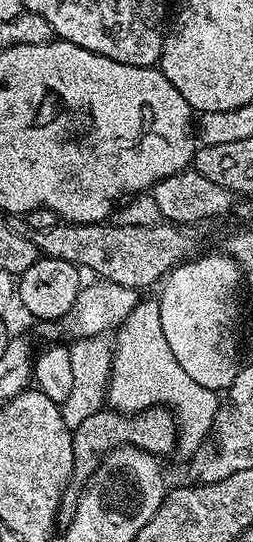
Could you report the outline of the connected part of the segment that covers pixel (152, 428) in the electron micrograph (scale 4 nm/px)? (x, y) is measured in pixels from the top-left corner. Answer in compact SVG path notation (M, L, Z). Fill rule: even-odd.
M153 405L149 409L141 409L138 413L118 413L112 407L106 407L83 419L79 427L72 430L73 434L73 464L79 467L75 473L78 486L84 487L89 483L89 477L105 461L105 456L124 445L137 447L154 455L173 453L177 448L179 438L179 421L174 410L163 406Z

